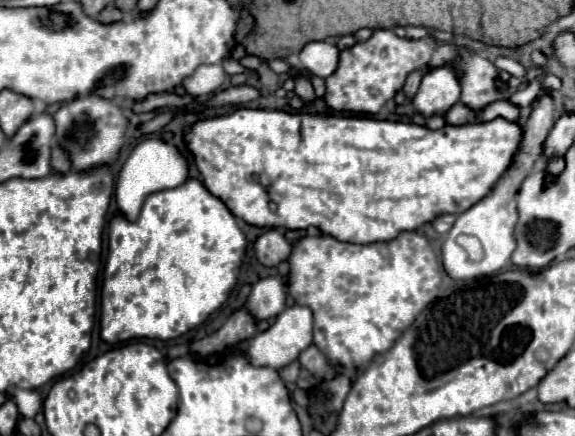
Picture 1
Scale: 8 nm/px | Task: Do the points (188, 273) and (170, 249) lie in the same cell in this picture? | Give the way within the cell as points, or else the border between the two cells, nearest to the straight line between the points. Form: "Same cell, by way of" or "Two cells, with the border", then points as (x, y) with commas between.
Same cell, by way of (178, 259)

